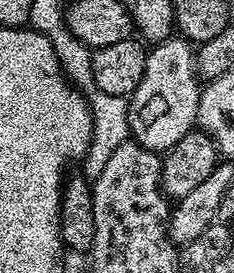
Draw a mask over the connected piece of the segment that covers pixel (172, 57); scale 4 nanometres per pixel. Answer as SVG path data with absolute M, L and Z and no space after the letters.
M179 35L155 42L148 49L142 83L138 83L128 102L131 140L155 153L167 153L174 147L174 143L178 143L178 139L193 132L201 88L202 81L196 72L196 49L193 42L186 41Z

